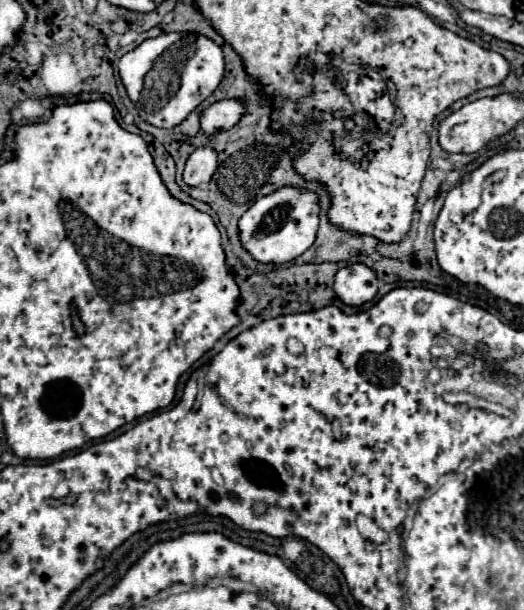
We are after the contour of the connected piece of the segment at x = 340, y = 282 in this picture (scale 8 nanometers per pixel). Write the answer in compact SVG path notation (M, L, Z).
M350 264L336 272L334 292L348 306L360 306L378 294L378 276L366 264Z

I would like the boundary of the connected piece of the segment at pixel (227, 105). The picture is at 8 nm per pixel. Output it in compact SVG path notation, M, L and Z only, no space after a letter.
M242 98L220 100L220 102L212 104L208 110L204 110L204 114L200 118L202 130L206 134L216 134L216 132L228 130L240 122L244 112L246 112L246 108L244 108Z

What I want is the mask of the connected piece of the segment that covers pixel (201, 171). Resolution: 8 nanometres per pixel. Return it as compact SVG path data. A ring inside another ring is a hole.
M198 148L190 154L184 168L184 182L190 186L200 186L208 182L218 168L218 156L214 148Z

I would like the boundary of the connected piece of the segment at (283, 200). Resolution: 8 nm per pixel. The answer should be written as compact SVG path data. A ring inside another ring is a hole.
M280 188L260 200L256 200L250 210L240 218L240 240L250 254L260 262L274 262L282 264L288 260L294 260L302 252L306 252L318 232L318 220L320 216L320 198L316 192L310 192L306 188Z

